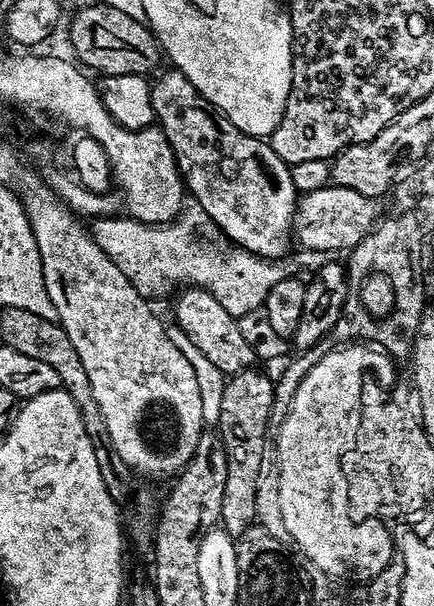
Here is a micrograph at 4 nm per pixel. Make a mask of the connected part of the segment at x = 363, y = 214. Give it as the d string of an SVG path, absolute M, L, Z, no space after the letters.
M326 184L320 190L304 193L295 204L293 238L307 250L354 250L381 217L380 203L361 196L353 188Z

